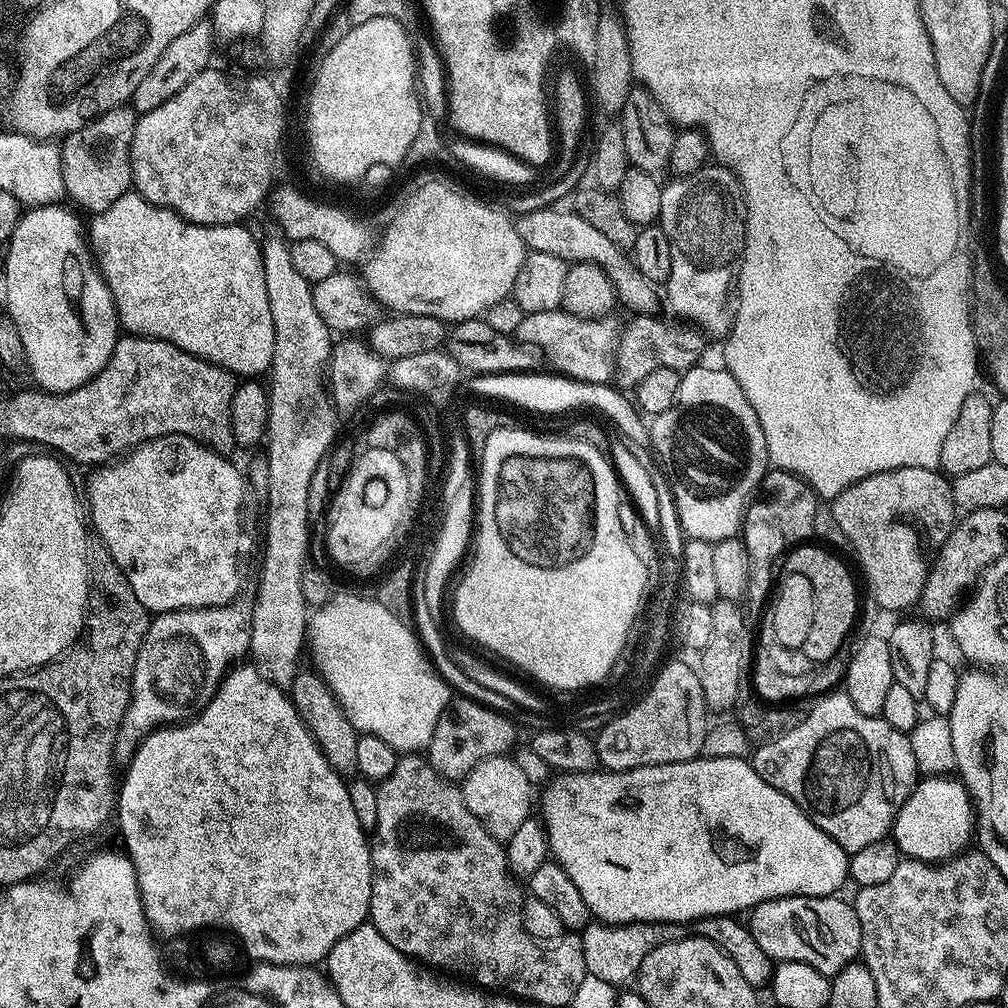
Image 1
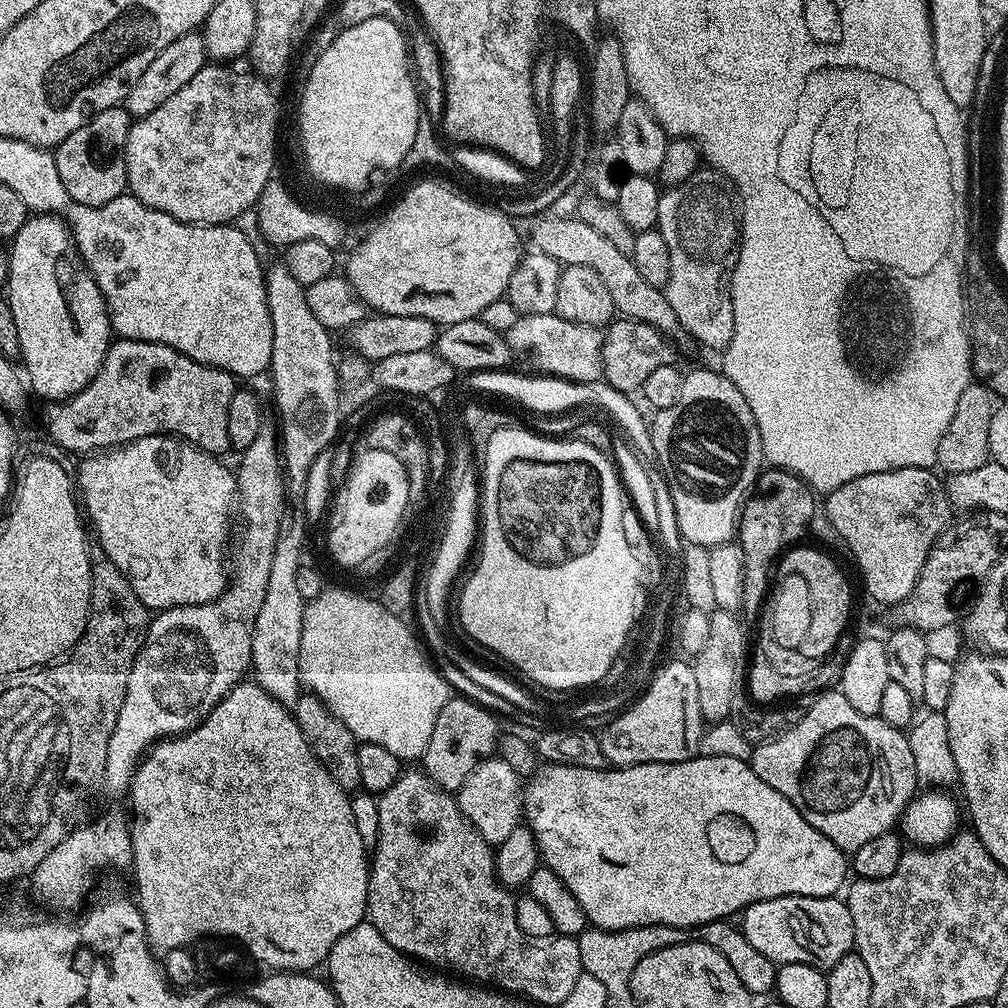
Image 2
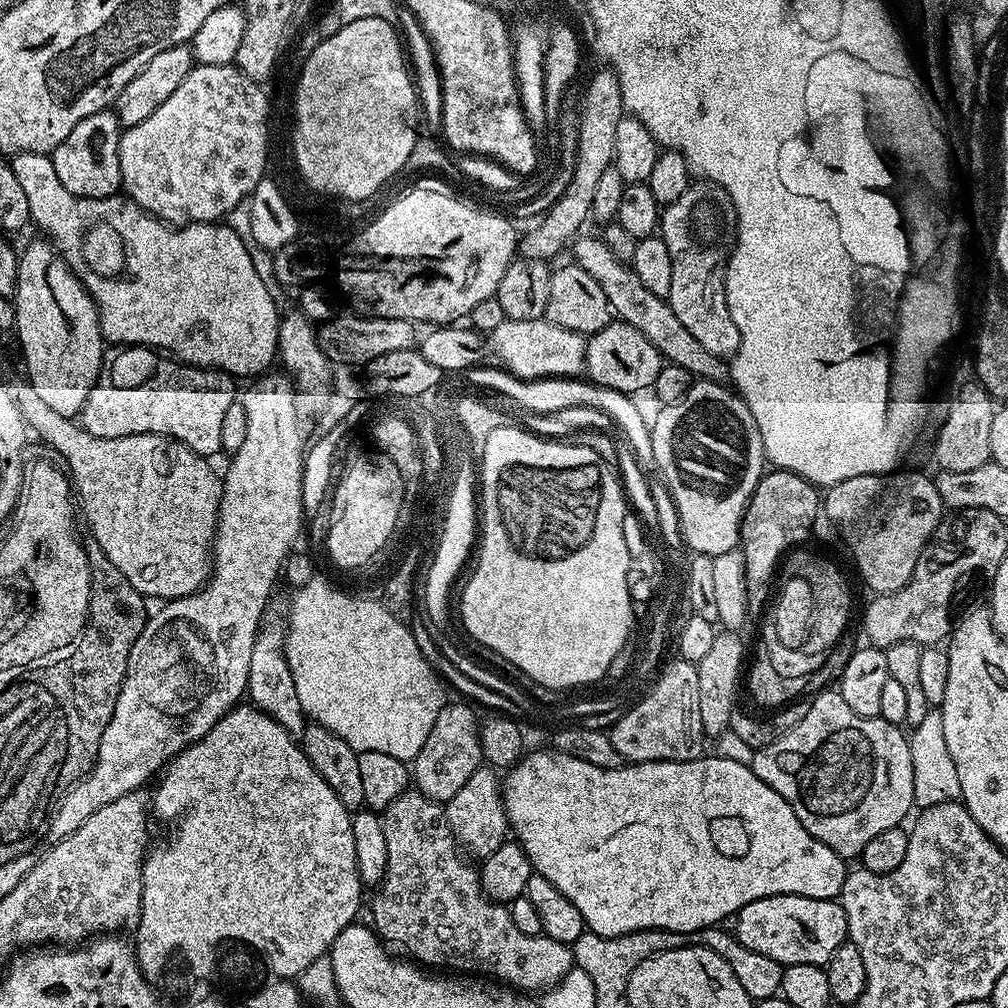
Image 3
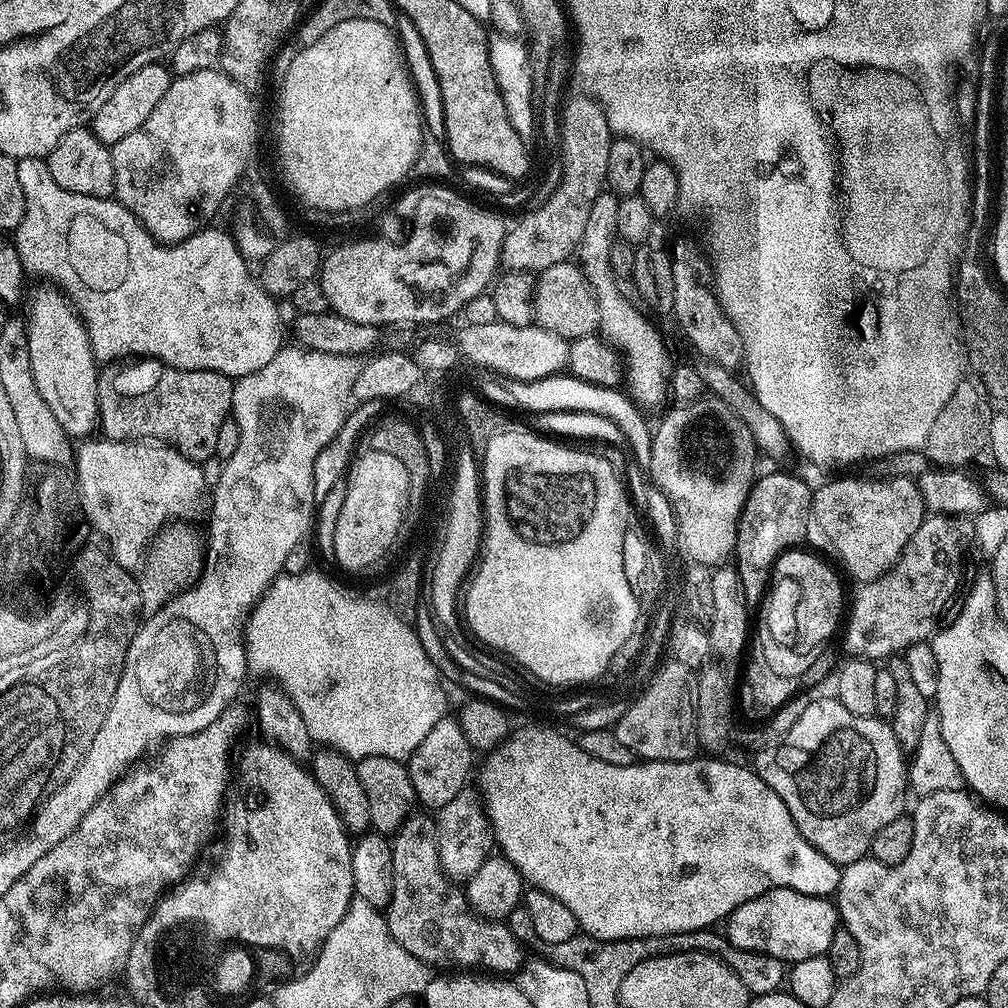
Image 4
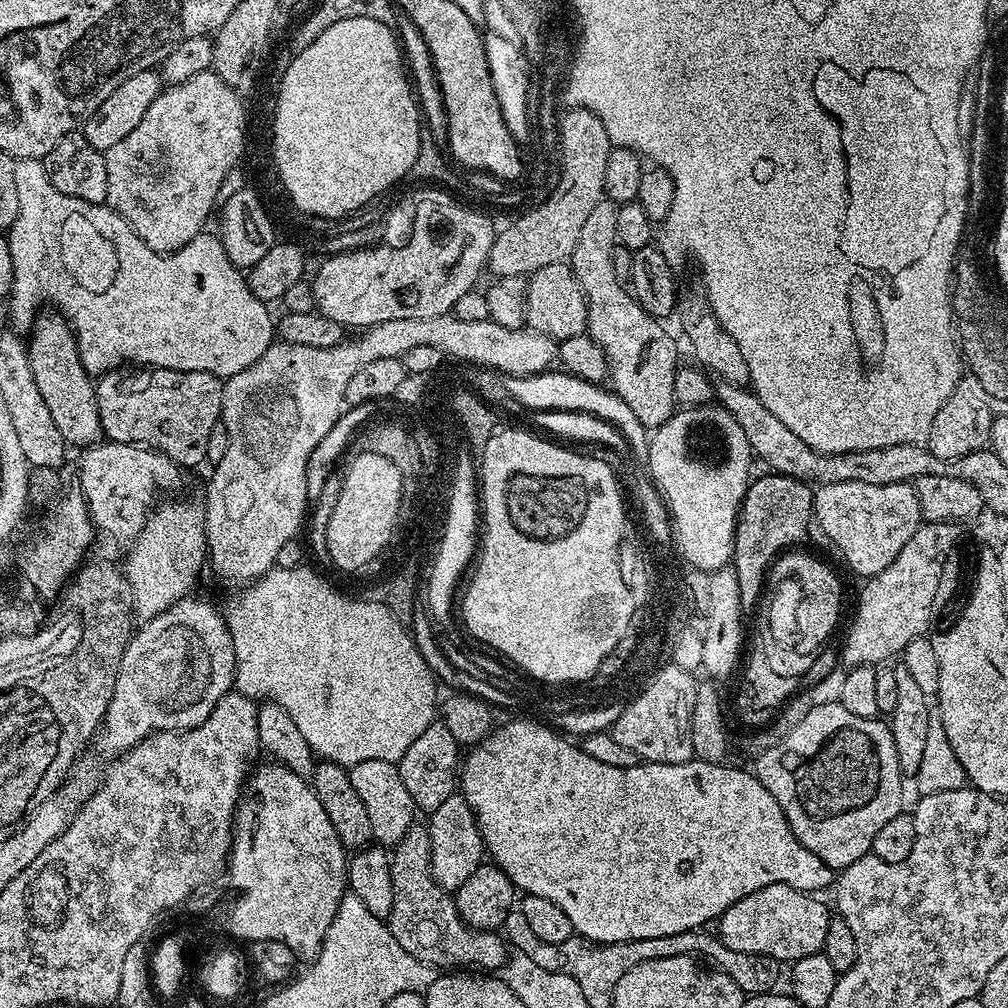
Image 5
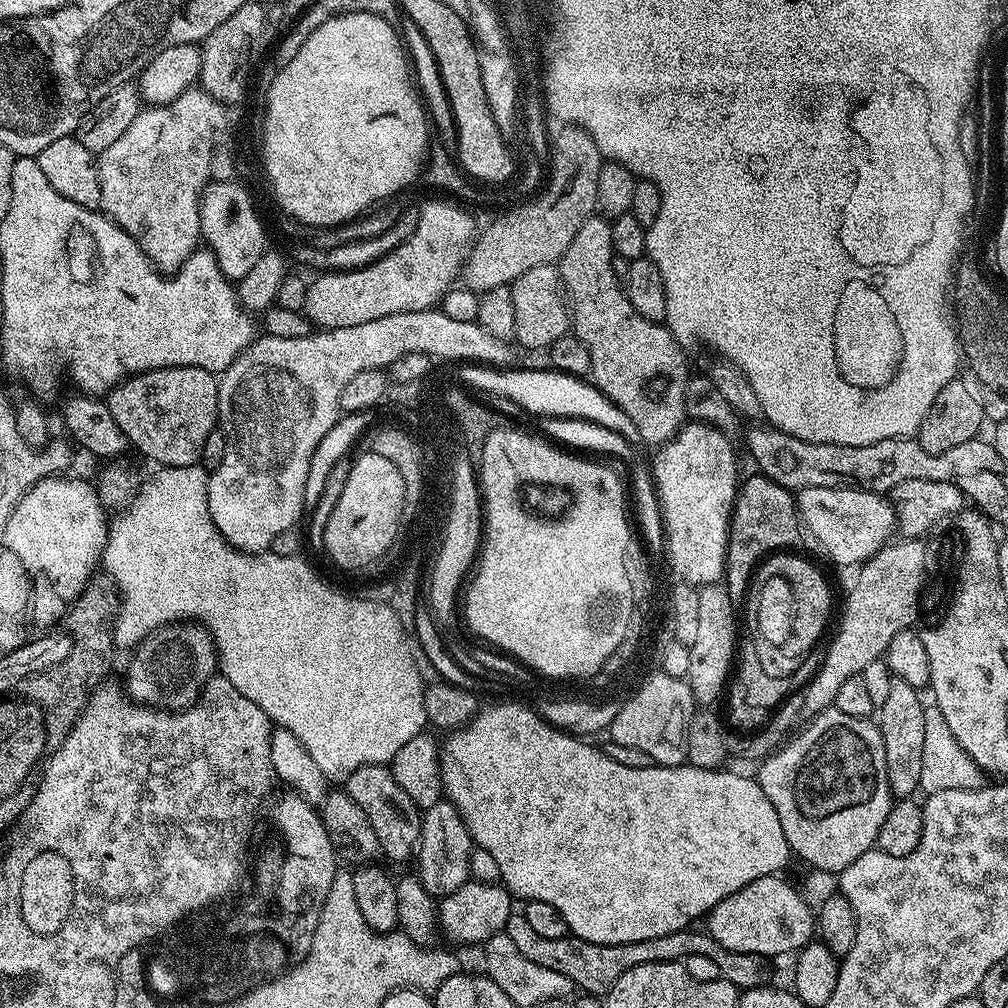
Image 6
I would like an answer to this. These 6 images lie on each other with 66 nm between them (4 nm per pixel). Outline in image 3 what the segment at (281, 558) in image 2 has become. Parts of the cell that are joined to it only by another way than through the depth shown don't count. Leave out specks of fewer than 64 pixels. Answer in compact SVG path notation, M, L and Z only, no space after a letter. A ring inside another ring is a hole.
M269 615L256 633L254 650L250 654L250 674L248 675L247 699L261 712L265 712L278 726L282 726L293 738L304 735L306 717L302 702L298 702L298 690L294 690L294 674L290 674L288 660L284 657L284 633L286 624L283 619Z

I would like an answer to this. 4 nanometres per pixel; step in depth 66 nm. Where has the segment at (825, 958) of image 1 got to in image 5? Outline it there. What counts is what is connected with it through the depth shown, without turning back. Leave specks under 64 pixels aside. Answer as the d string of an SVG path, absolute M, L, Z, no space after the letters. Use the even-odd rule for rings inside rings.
M789 884L766 886L746 894L718 918L718 935L730 950L766 954L781 962L795 962L823 949L830 913L815 895L799 892Z

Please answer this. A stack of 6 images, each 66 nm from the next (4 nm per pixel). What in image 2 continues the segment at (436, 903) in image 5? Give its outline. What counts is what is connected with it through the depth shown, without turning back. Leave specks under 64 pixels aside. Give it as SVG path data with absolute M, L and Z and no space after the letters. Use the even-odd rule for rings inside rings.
M401 771L394 786L379 793L378 838L370 860L366 913L378 934L382 934L390 946L417 962L440 970L453 968L464 975L461 977L471 978L484 986L495 986L533 1005L563 1006L585 971L579 939L559 934L553 935L553 940L548 936L541 940L527 936L520 929L516 900L512 896L515 895L496 877L493 845L486 843L482 834L478 834L475 826L464 817L455 795L439 788L427 772Z

